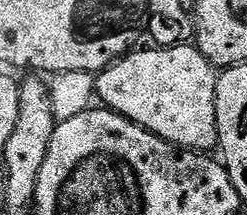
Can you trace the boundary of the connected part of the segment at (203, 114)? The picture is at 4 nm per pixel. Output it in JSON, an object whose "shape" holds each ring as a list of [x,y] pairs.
{"shape":[[[181,44],[163,48],[140,48],[117,58],[111,66],[99,71],[96,79],[96,92],[107,109],[121,114],[143,130],[157,134],[171,146],[193,152],[212,152],[217,149],[220,137],[216,123],[216,79],[217,71],[207,62],[195,45]]]}

